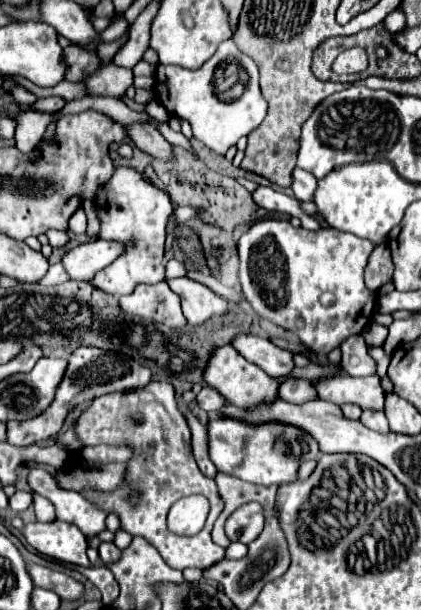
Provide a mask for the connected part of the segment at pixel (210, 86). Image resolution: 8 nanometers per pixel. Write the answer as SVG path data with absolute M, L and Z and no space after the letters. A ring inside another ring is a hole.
M232 39L220 43L218 51L196 71L182 69L178 65L160 65L154 91L156 99L168 109L168 113L186 119L192 125L194 139L218 155L226 155L240 137L250 135L264 121L268 109L258 87L256 63L244 55Z

